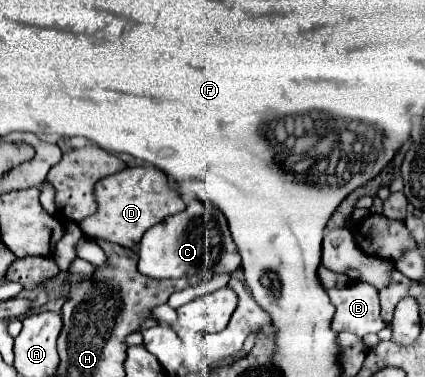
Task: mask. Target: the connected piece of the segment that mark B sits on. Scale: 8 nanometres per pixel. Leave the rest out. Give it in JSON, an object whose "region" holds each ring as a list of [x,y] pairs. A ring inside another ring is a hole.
{"region":[[[353,281],[343,289],[329,291],[331,303],[337,307],[333,317],[333,331],[351,331],[359,337],[379,333],[383,319],[379,315],[379,295],[369,283]]]}

